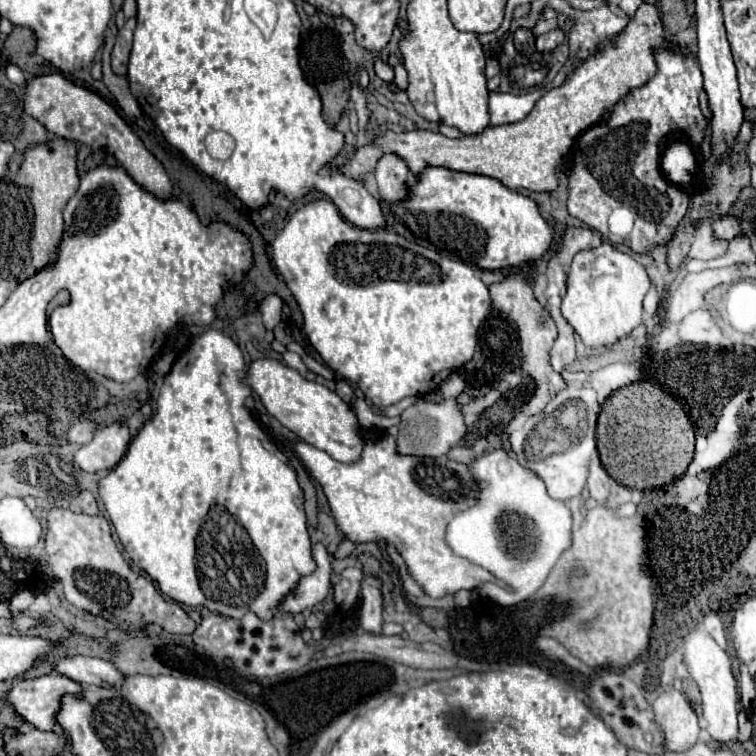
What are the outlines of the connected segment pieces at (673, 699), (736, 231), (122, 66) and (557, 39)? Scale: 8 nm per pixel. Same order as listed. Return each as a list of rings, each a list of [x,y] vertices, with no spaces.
[[[668,689],[654,703],[654,721],[662,731],[666,751],[686,751],[700,735],[698,717],[682,691]]]
[[[724,215],[718,221],[714,221],[712,233],[714,233],[714,239],[718,239],[718,241],[730,241],[730,239],[744,235],[740,219],[736,215]]]
[[[128,19],[126,25],[120,29],[114,51],[112,51],[112,71],[116,75],[126,75],[126,65],[128,65],[128,57],[130,57],[130,49],[132,49],[132,35],[134,35],[134,27],[136,27],[136,19]]]
[[[562,29],[548,31],[548,33],[536,37],[536,49],[538,51],[552,51],[556,45],[562,43],[562,39],[564,39],[564,31]]]

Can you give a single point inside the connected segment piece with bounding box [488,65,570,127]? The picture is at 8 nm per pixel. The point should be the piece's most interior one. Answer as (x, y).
(504, 108)

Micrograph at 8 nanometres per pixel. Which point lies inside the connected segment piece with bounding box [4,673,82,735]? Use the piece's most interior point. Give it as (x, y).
(35, 700)

